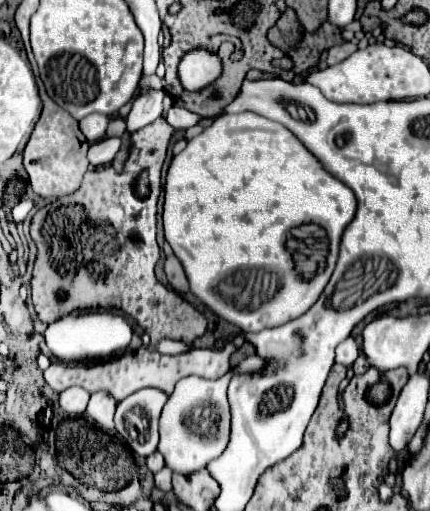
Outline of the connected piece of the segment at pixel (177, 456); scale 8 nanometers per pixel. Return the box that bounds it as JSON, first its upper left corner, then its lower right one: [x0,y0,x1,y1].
[158,372,230,474]

